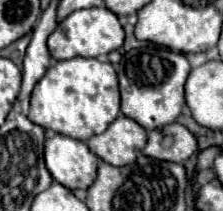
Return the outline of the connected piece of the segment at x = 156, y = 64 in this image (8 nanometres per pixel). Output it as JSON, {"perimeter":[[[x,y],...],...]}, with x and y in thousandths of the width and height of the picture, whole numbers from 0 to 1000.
{"perimeter":[[[650,213],[570,242],[534,308],[543,526],[650,611],[704,611],[722,592],[776,583],[803,555],[812,507],[830,498],[821,403],[839,384],[839,355],[848,289],[821,251],[713,213]]]}

